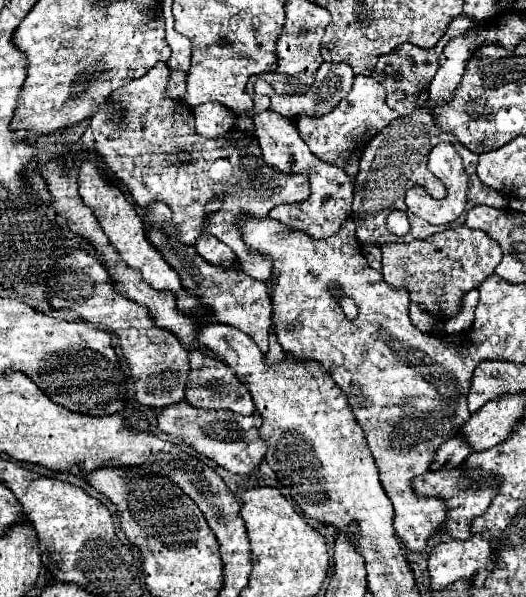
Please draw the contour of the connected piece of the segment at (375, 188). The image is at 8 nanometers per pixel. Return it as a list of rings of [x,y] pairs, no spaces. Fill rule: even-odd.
[[[421,108],[409,116],[393,120],[387,128],[383,128],[363,150],[359,162],[359,174],[355,178],[355,200],[353,200],[353,214],[351,220],[357,226],[357,240],[363,246],[377,244],[385,246],[389,242],[411,242],[415,238],[427,238],[435,232],[441,232],[443,226],[425,224],[425,220],[417,218],[405,206],[405,192],[415,186],[423,186],[433,198],[445,196],[443,182],[427,170],[427,156],[433,146],[443,142],[447,134],[443,134],[435,124],[429,108]],[[391,210],[403,210],[409,216],[411,232],[407,236],[395,236],[387,230],[385,218]]]

